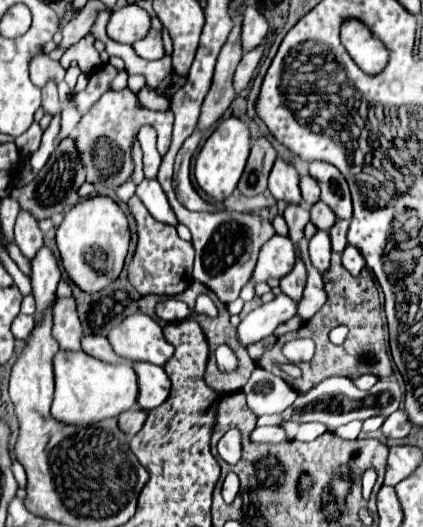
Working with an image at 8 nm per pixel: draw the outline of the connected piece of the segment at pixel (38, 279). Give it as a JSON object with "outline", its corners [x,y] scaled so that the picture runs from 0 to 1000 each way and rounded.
{"outline":[[[106,465],[87,476],[87,484],[78,488],[73,499],[78,499],[73,541],[78,541],[78,564],[87,571],[83,605],[92,605],[97,594],[106,590],[106,583],[116,583],[116,575],[130,564],[130,548],[144,529],[144,510],[139,510],[130,480]]]}

